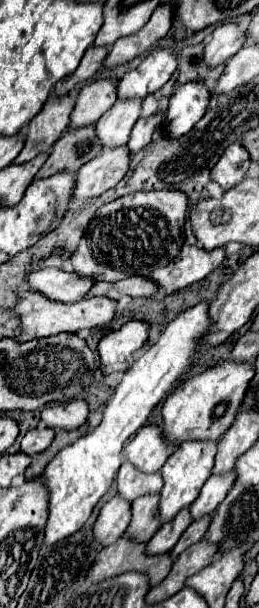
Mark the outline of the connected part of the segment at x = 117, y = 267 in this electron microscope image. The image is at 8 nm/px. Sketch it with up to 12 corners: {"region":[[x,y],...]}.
{"region":[[181,191],[97,209],[79,277],[121,281],[165,267],[181,247]]}

